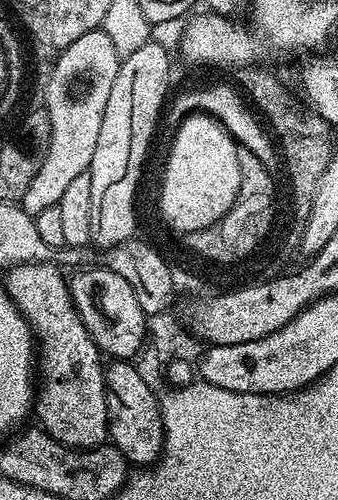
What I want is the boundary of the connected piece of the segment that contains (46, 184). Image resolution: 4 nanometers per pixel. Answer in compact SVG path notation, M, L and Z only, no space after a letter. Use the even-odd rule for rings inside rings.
M102 29L83 33L79 41L71 41L56 56L43 104L51 121L51 141L39 173L35 173L31 185L27 185L27 193L19 201L28 215L56 207L70 181L88 171L91 157L95 157L95 141L99 141L99 125L103 125L103 109L107 109L107 97L111 97L111 85L115 85L120 68L121 59L115 45Z

